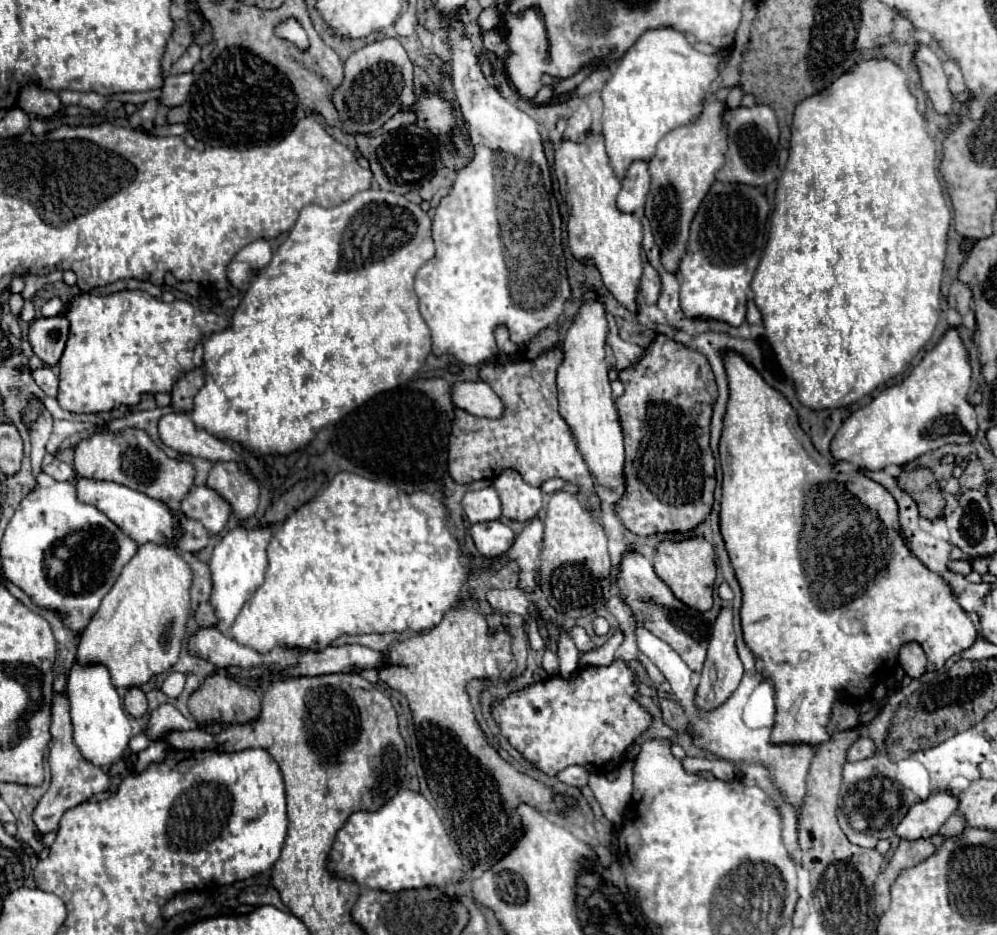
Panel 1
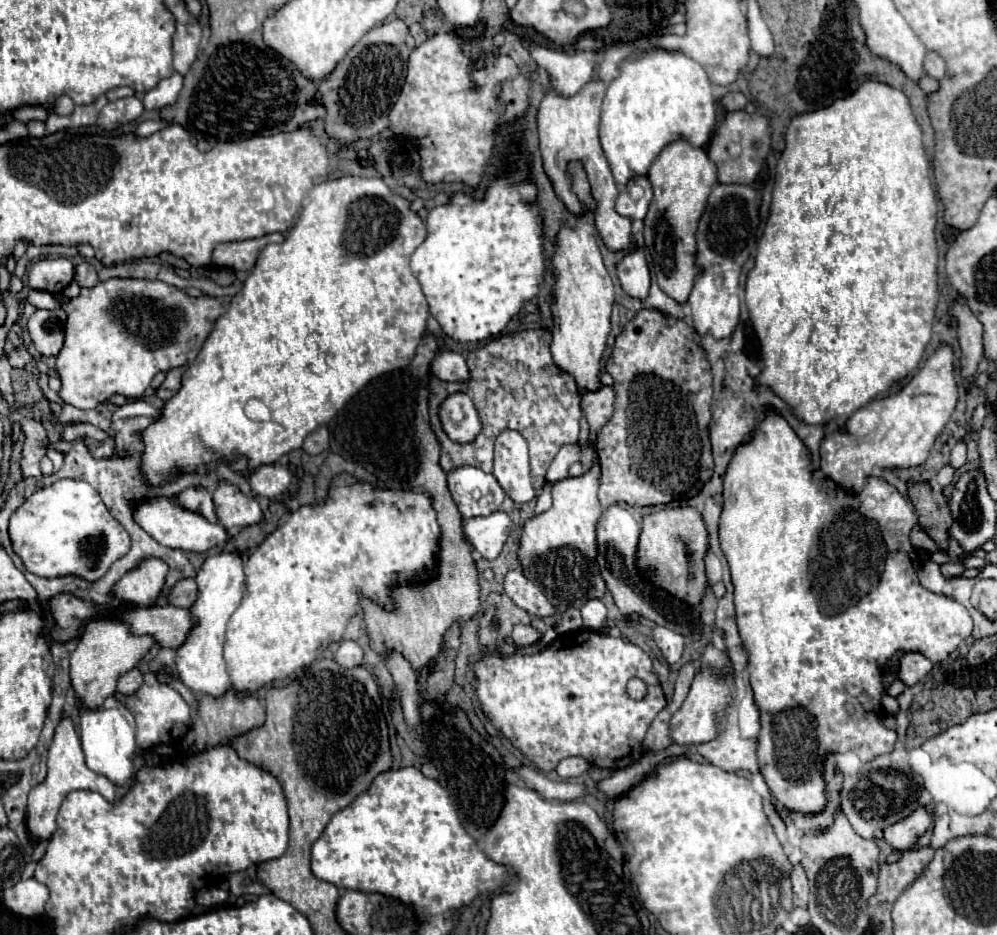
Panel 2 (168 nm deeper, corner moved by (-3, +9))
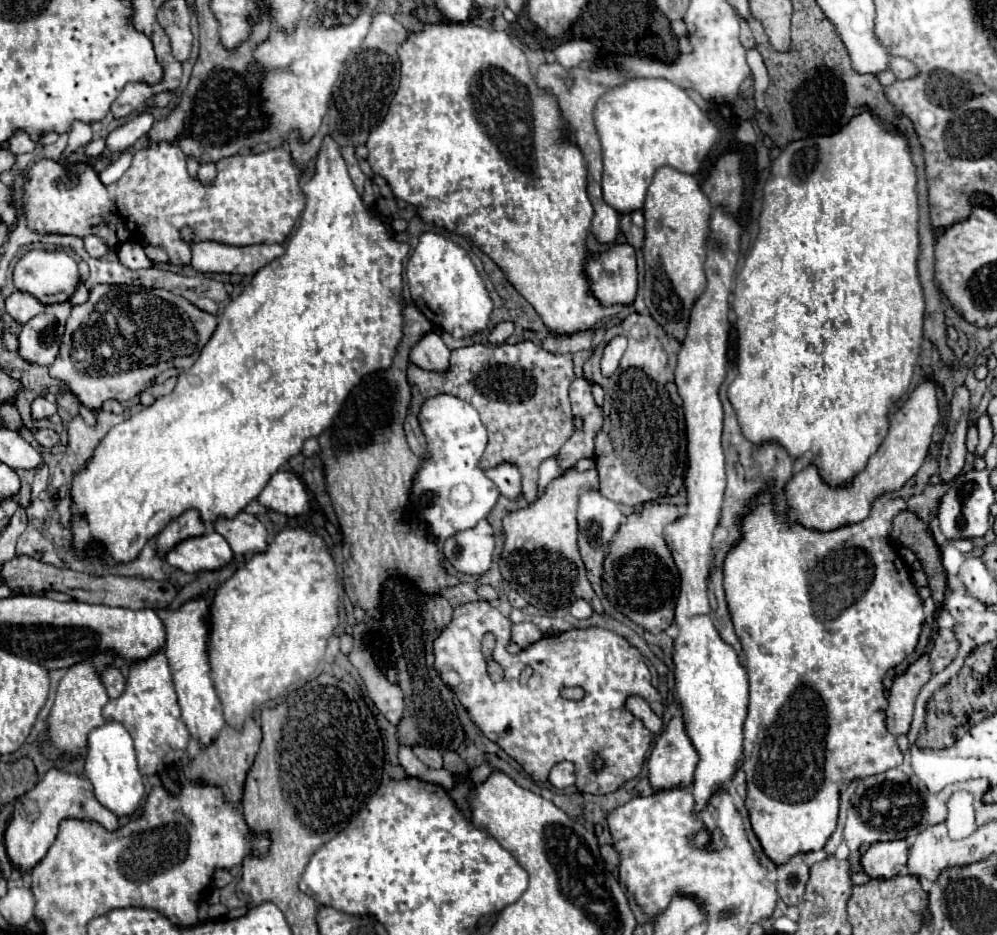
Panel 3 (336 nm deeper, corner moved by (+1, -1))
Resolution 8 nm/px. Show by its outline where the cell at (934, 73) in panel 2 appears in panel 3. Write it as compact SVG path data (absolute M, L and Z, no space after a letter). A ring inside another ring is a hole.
M895 58L895 62L891 62L891 72L899 78L899 80L907 80L907 78L915 78L919 74L917 66L907 60L907 58Z

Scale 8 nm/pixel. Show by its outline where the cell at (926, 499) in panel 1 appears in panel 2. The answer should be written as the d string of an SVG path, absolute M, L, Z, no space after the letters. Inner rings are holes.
M909 484L909 500L915 506L917 514L919 514L919 524L923 526L923 530L935 540L937 548L941 552L947 552L947 540L949 540L949 528L953 524L953 518L949 514L947 508L947 500L939 490L933 490L929 484Z

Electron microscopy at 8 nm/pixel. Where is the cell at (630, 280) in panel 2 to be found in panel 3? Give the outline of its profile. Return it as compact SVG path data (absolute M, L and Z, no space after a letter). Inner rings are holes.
M629 244L613 246L599 258L587 260L591 292L605 304L631 306L637 294L637 264L635 248Z

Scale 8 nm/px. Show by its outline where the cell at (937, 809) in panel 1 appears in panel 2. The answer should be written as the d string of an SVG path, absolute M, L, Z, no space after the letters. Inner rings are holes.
M917 808L911 816L907 816L905 820L887 826L883 830L883 838L887 842L887 846L891 846L893 850L909 850L931 826L933 816L925 812L925 808Z

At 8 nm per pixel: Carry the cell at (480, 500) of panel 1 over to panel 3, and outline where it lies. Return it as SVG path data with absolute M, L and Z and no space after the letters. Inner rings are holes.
M439 394L439 396L429 398L421 406L419 418L421 418L421 426L423 426L431 456L429 456L429 460L421 462L421 468L413 482L413 512L409 512L409 518L425 520L431 534L437 536L437 540L445 542L455 532L473 528L479 520L487 518L487 514L493 510L493 506L499 498L499 490L479 468L479 458L487 446L487 430L481 424L479 412L469 402L465 402L457 396L449 396L449 394Z

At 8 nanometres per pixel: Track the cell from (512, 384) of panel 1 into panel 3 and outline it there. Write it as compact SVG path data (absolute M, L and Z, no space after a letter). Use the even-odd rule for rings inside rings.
M525 340L519 344L501 344L497 348L475 344L475 346L467 346L467 348L459 348L459 350L451 352L451 370L447 374L435 374L435 372L419 370L419 366L409 364L407 380L409 380L411 390L413 390L413 400L409 406L407 420L405 420L405 436L407 436L409 448L419 458L423 458L423 460L429 458L427 440L425 440L425 434L423 434L421 424L419 424L419 410L421 410L423 402L437 396L437 394L453 394L453 396L457 396L457 398L461 398L461 400L465 400L477 408L477 412L481 414L481 422L489 432L489 444L487 444L487 450L483 452L479 466L483 470L489 470L489 468L493 468L505 460L515 462L523 474L523 498L529 504L533 504L537 500L539 464L543 460L555 456L559 452L559 448L575 432L573 412L569 406L569 384L575 380L571 354L551 354L551 352L543 350L541 346L533 344L531 340Z

